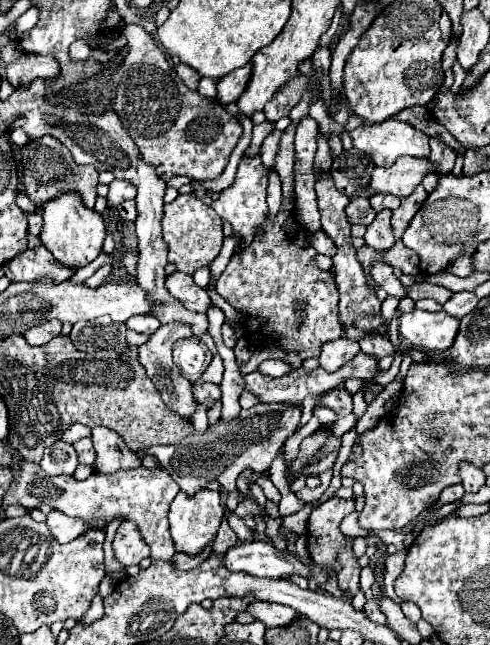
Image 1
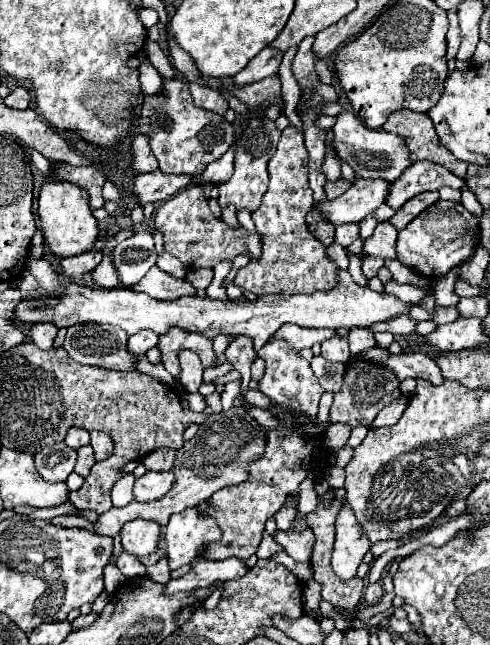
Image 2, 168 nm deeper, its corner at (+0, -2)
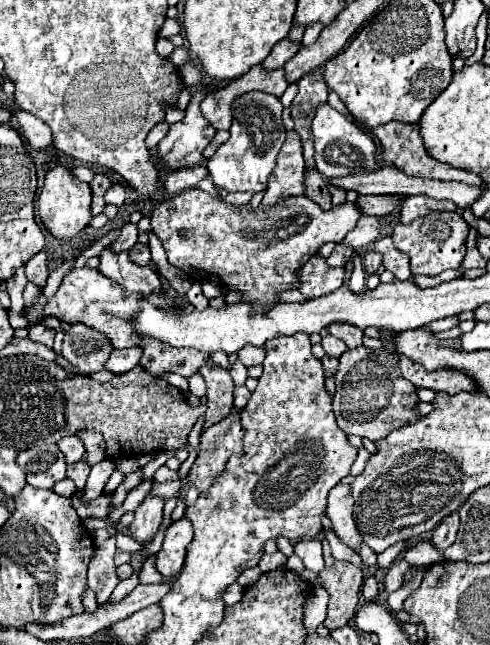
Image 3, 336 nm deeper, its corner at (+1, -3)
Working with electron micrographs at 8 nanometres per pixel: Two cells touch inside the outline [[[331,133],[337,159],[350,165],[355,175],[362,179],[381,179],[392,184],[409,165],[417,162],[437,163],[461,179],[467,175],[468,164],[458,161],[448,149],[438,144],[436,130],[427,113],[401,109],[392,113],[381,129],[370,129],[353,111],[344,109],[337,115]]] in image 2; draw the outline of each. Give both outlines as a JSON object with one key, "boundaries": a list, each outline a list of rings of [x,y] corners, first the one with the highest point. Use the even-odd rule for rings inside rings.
{"boundaries":[[[[344,109],[337,115],[331,133],[331,144],[337,159],[350,165],[357,177],[381,179],[392,184],[410,165],[409,150],[405,148],[405,142],[401,138],[388,134],[384,129],[370,129],[350,109]]],[[[401,109],[387,118],[383,127],[388,134],[395,134],[409,150],[409,164],[431,162],[446,167],[450,173],[465,179],[468,164],[458,161],[448,149],[437,142],[436,130],[427,113],[416,113]]]]}

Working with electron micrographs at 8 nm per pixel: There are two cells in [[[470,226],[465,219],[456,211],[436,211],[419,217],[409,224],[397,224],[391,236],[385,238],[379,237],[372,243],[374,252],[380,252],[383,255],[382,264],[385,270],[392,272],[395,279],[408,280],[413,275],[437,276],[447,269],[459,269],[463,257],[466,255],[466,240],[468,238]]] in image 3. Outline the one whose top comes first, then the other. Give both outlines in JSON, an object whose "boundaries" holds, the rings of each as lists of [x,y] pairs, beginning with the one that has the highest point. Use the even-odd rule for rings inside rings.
{"boundaries":[[[[436,211],[419,217],[409,224],[397,224],[392,233],[393,244],[399,252],[403,252],[409,258],[409,267],[412,275],[437,276],[447,269],[459,269],[463,257],[466,255],[466,240],[470,226],[456,211]]],[[[392,235],[379,237],[378,240],[372,243],[374,252],[380,252],[383,255],[382,264],[385,270],[392,272],[395,279],[408,280],[412,277],[409,267],[409,258],[403,253],[399,252],[393,244]]]]}

